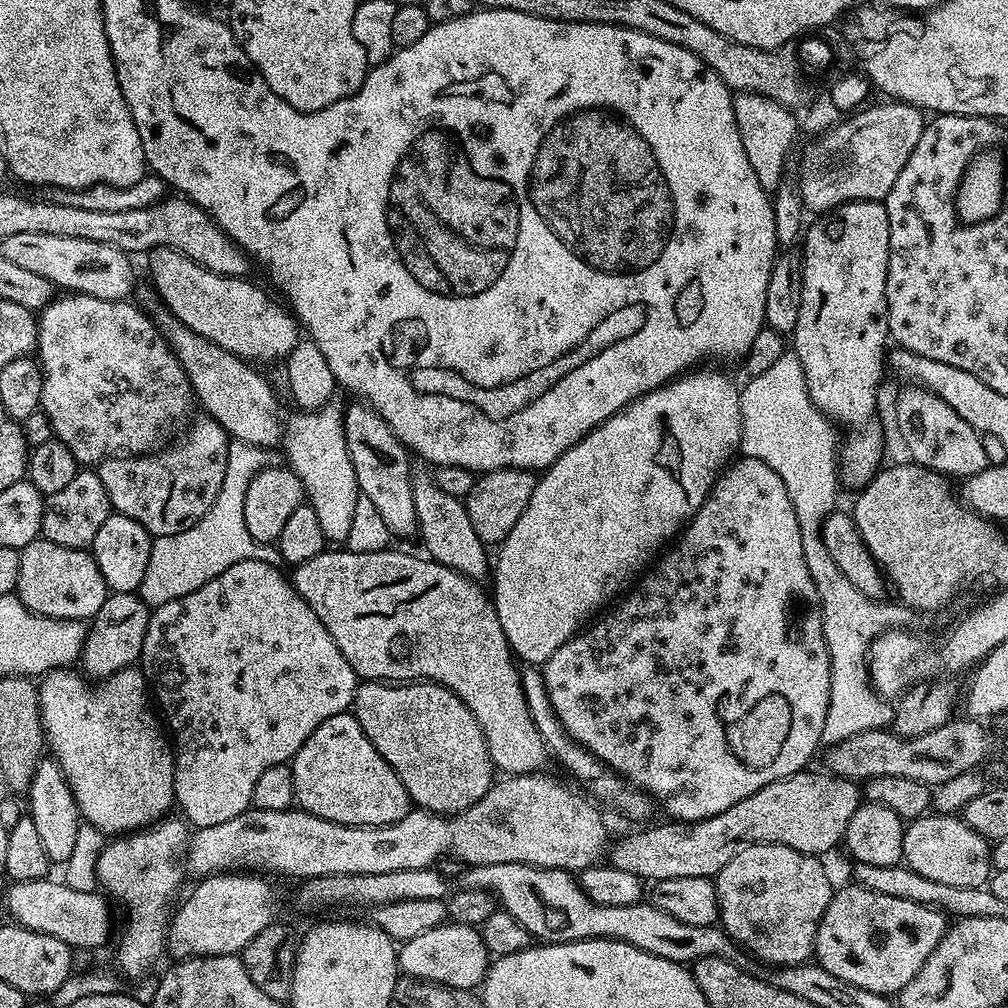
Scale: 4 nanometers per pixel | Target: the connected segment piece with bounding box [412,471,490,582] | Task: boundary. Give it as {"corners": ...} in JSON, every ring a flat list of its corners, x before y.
{"corners":[[417,471,412,478,412,489,418,540,424,543,423,551,442,566,461,572,471,580,483,581,483,576,487,572,489,575,490,572,490,552,480,541,478,534,474,534,474,525,470,522,465,501,454,498,454,494,443,492,442,486,438,486,435,475,429,473,427,476,426,473]]}

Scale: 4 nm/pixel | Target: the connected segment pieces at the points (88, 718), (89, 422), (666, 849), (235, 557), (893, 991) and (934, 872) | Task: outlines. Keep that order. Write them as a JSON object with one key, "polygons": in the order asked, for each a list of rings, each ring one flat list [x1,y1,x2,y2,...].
{"polygons":[[[136,666,123,668,121,672,115,672,108,679,99,681,95,687,79,671,72,671,74,670,67,667,58,668,39,681,40,725,44,728,47,751,64,771,83,823,93,824,100,832,127,834,139,832,149,824,165,819,171,813,168,811,173,811,176,798,176,758,173,745,150,703,150,685,143,671]],[[57,295,38,312,34,352,40,365,40,408,50,422,53,437,64,443,77,465,98,466,112,456,151,453,169,439,168,431,194,408,192,387,178,358,156,329,155,321,128,300]],[[805,770,795,772,793,776,782,778,778,782,770,782,770,786,762,786,750,798,742,798,742,802,734,802,730,810,722,810,722,814,714,814,714,818,693,820,691,822,667,822,644,826,641,832,632,832,610,848,611,867,618,870,630,870,640,880,655,882,666,878,714,878,734,858,739,848,748,844,781,844,790,846,790,850,805,852,811,856,823,857,824,852,839,845,846,834,846,826,850,826,850,818,859,810,862,803,862,788,859,783,841,776,829,774,827,771,812,772]],[[229,439,226,454,226,475,222,477,222,490,214,498,214,506,190,526,178,534,157,536,150,550,150,562,146,562,146,578,142,578,139,595,149,606,165,604,174,598,194,594,198,586,206,586,210,578,218,578,222,570,230,570,238,562,257,560,267,564,281,563,279,548,263,544,246,530,246,489,263,468,273,467,273,453,266,448,250,446,250,442]],[[837,887,832,893,830,906,826,906,826,914,822,916,818,926,815,963,830,970,830,974,835,974,837,978,842,978,842,982,862,986,862,990,874,990,874,994,895,997,912,981,914,974,922,970,926,958,934,954,938,942,950,927,949,917,938,908,906,902,906,898,890,898,890,894,878,894,869,888,851,887]],[[925,814,911,821,904,830,902,850,903,863,910,870,922,874,922,878,931,878,946,886,983,888,994,873,992,844,956,814]]]}

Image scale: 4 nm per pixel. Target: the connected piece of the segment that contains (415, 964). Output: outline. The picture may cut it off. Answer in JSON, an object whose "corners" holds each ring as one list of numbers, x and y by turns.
{"corners":[[442,923,434,930,426,930,426,934,418,934,418,938,403,941,398,948,398,968,403,975,433,980,453,990,472,990,483,985,489,967,490,954,479,931,461,924]]}

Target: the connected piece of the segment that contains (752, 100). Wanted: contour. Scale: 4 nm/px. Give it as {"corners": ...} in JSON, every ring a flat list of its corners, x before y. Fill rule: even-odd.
{"corners":[[757,92,739,93,733,99,732,109,736,115,738,138,742,138,742,150,746,150,746,159,750,161,750,167,765,192,772,194,786,176,784,167,788,164,796,132,798,134,797,117,792,117,793,109,789,105,780,104]]}

